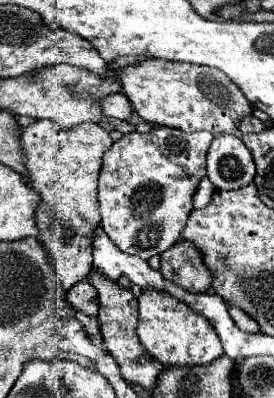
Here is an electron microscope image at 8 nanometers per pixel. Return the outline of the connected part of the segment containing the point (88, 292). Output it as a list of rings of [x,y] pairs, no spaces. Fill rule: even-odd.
[[[82,280],[74,284],[68,294],[66,294],[70,306],[78,312],[84,312],[86,316],[96,316],[98,314],[98,294],[94,286],[88,280]]]

